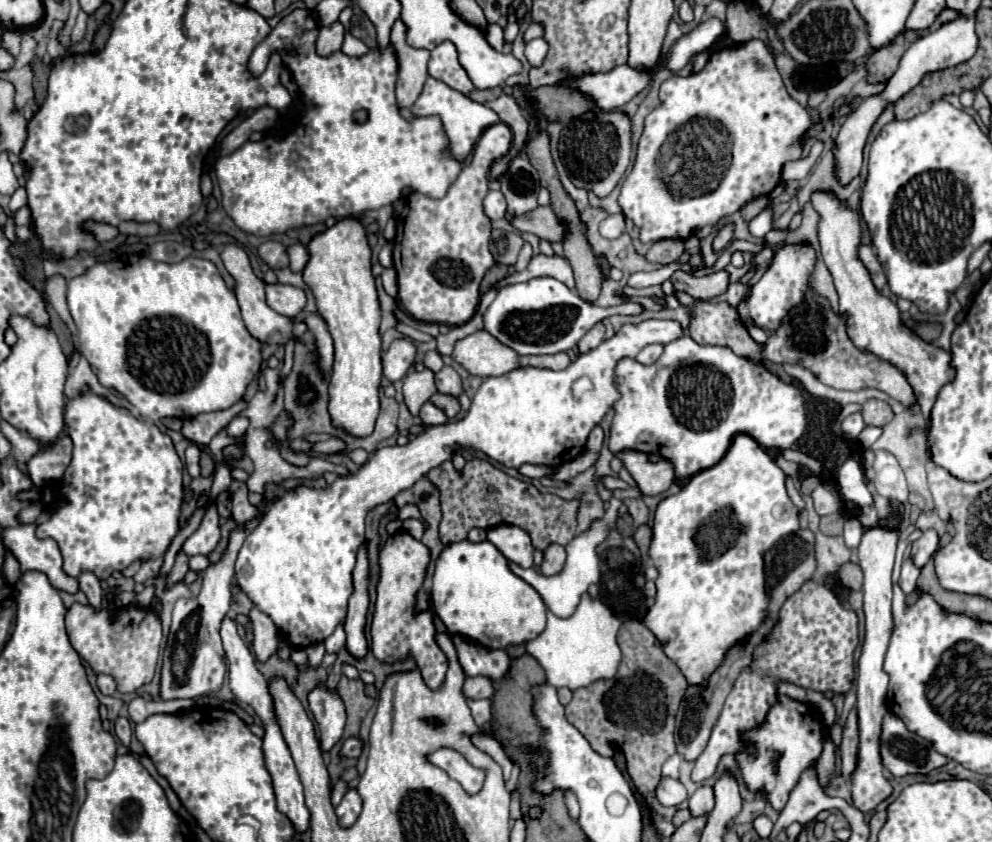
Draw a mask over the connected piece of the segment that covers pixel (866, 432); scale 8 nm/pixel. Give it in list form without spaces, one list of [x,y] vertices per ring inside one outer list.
[[[868,426],[868,428],[864,428],[864,430],[862,430],[862,434],[860,434],[858,442],[860,442],[864,448],[870,448],[870,446],[880,438],[880,434],[882,434],[882,428]]]

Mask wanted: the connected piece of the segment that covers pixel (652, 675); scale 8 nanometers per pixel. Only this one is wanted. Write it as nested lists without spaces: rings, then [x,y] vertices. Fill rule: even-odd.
[[[624,618],[618,632],[618,646],[624,654],[616,678],[596,680],[576,690],[572,702],[566,706],[566,718],[584,734],[594,750],[596,740],[602,744],[618,744],[626,756],[628,774],[636,790],[646,796],[658,786],[660,768],[666,758],[676,752],[674,716],[688,682],[642,622]]]

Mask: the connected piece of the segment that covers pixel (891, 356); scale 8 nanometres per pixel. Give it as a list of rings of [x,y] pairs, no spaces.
[[[830,192],[826,194],[814,194],[812,196],[812,206],[820,212],[820,226],[818,226],[818,236],[820,236],[820,246],[822,246],[822,258],[834,278],[834,286],[836,286],[836,292],[840,296],[840,314],[848,314],[848,336],[850,340],[862,348],[862,350],[868,350],[872,354],[876,354],[878,358],[882,360],[888,360],[890,364],[894,364],[896,368],[900,368],[906,376],[908,376],[908,382],[912,384],[914,388],[914,394],[918,398],[918,406],[920,406],[920,412],[922,416],[926,418],[927,424],[930,422],[930,413],[932,412],[932,406],[936,402],[936,398],[942,386],[948,382],[952,382],[954,378],[954,368],[952,368],[952,356],[947,351],[937,348],[934,344],[928,344],[924,342],[922,338],[918,338],[914,332],[910,332],[902,320],[900,320],[900,312],[896,308],[894,302],[890,302],[886,296],[882,296],[872,280],[870,280],[870,274],[868,270],[864,268],[864,264],[858,260],[858,246],[860,246],[860,214],[858,212],[852,212],[848,210],[842,202],[838,202]]]

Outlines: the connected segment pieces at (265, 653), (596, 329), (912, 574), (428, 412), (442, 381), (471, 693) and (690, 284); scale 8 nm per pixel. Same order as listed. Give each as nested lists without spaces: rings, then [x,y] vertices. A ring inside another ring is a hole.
[[[252,608],[248,616],[254,624],[254,640],[252,640],[254,656],[258,662],[266,662],[278,648],[278,630],[272,624],[272,620],[256,608]]]
[[[598,322],[596,326],[592,326],[592,330],[588,330],[586,336],[578,342],[578,350],[584,354],[584,352],[596,348],[604,340],[604,332],[606,332],[606,328],[604,328],[602,322]]]
[[[904,558],[902,562],[902,572],[900,572],[900,580],[898,580],[898,586],[902,588],[902,592],[908,596],[910,592],[914,592],[916,588],[916,580],[920,576],[920,568],[916,568],[912,564],[910,558]]]
[[[426,402],[426,404],[420,408],[418,418],[420,418],[426,426],[436,426],[436,424],[446,424],[446,422],[448,422],[446,414],[444,414],[440,408],[436,408],[432,402]]]
[[[444,366],[440,372],[436,372],[436,388],[440,394],[448,394],[448,396],[458,398],[462,394],[462,380],[454,368]]]
[[[476,676],[476,678],[466,678],[464,686],[462,686],[462,694],[468,700],[480,700],[480,698],[492,698],[494,694],[494,686],[490,678],[484,676]]]
[[[678,270],[678,272],[672,274],[670,280],[674,284],[674,290],[684,290],[694,298],[710,300],[710,298],[720,296],[728,290],[728,284],[730,284],[728,278],[730,278],[730,274],[726,270],[712,272],[712,274],[706,274],[706,276],[692,276],[684,270]]]

